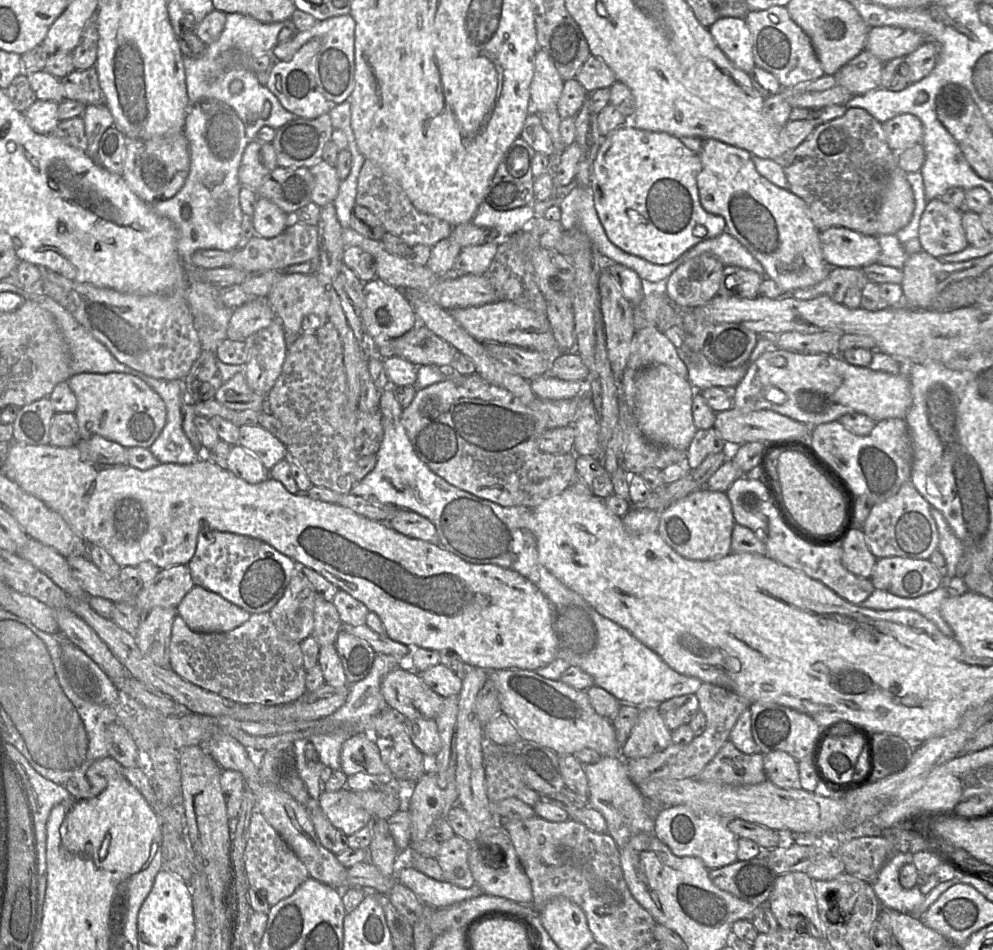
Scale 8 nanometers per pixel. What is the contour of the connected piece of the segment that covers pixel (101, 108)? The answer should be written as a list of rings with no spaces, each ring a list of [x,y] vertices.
[[[105,104],[87,105],[82,113],[84,132],[87,140],[85,154],[98,164],[99,140],[107,128],[113,126],[113,117]]]

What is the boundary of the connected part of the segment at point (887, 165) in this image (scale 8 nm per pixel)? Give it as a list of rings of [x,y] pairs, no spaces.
[[[848,108],[846,113],[817,126],[795,149],[787,153],[782,163],[789,190],[805,201],[809,216],[817,230],[845,227],[864,235],[877,234],[877,211],[887,184],[888,174],[897,165],[898,153],[887,144],[882,123],[865,109]]]

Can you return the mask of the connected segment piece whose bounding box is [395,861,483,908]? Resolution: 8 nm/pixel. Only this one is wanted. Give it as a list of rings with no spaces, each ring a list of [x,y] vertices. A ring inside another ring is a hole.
[[[400,861],[395,879],[412,890],[426,906],[431,908],[447,907],[483,894],[476,885],[460,888],[448,882],[434,880],[413,868],[409,862]]]

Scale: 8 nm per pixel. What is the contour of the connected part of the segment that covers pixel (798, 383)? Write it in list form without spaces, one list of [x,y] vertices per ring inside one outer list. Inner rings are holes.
[[[785,350],[765,352],[750,366],[733,390],[733,408],[740,412],[770,410],[811,426],[837,421],[849,413],[862,413],[876,422],[889,418],[904,419],[911,404],[911,386],[908,376],[854,366],[847,363],[840,354],[805,355]]]

